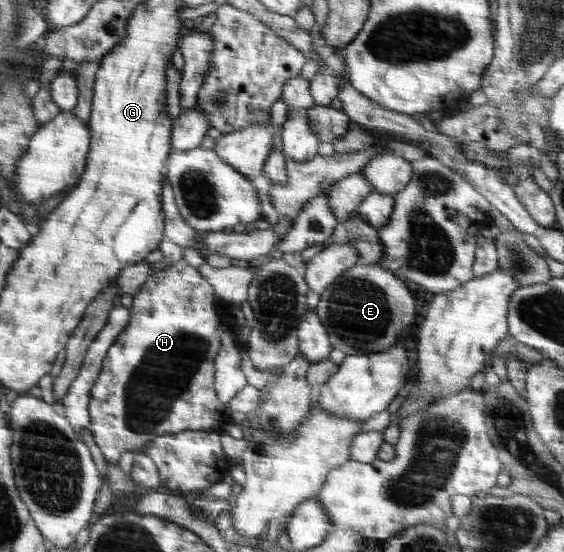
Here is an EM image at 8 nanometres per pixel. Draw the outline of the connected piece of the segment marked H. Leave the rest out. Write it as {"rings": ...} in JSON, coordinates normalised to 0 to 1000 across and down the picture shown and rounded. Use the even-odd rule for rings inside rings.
{"rings":[[[324,466],[310,478],[294,484],[282,484],[252,516],[250,522],[236,536],[236,554],[230,560],[229,589],[222,600],[209,611],[200,627],[190,636],[190,645],[181,661],[179,676],[160,707],[160,726],[156,745],[160,754],[160,781],[168,795],[168,803],[183,819],[183,826],[190,839],[211,841],[211,830],[218,821],[252,817],[275,793],[291,790],[293,786],[312,786],[335,779],[360,781],[392,781],[402,775],[410,761],[415,761],[415,750],[399,730],[388,728],[379,701],[379,654],[385,636],[390,634],[392,623],[385,603],[390,583],[383,576],[381,525],[374,514],[349,493],[342,482],[324,469]]]}

